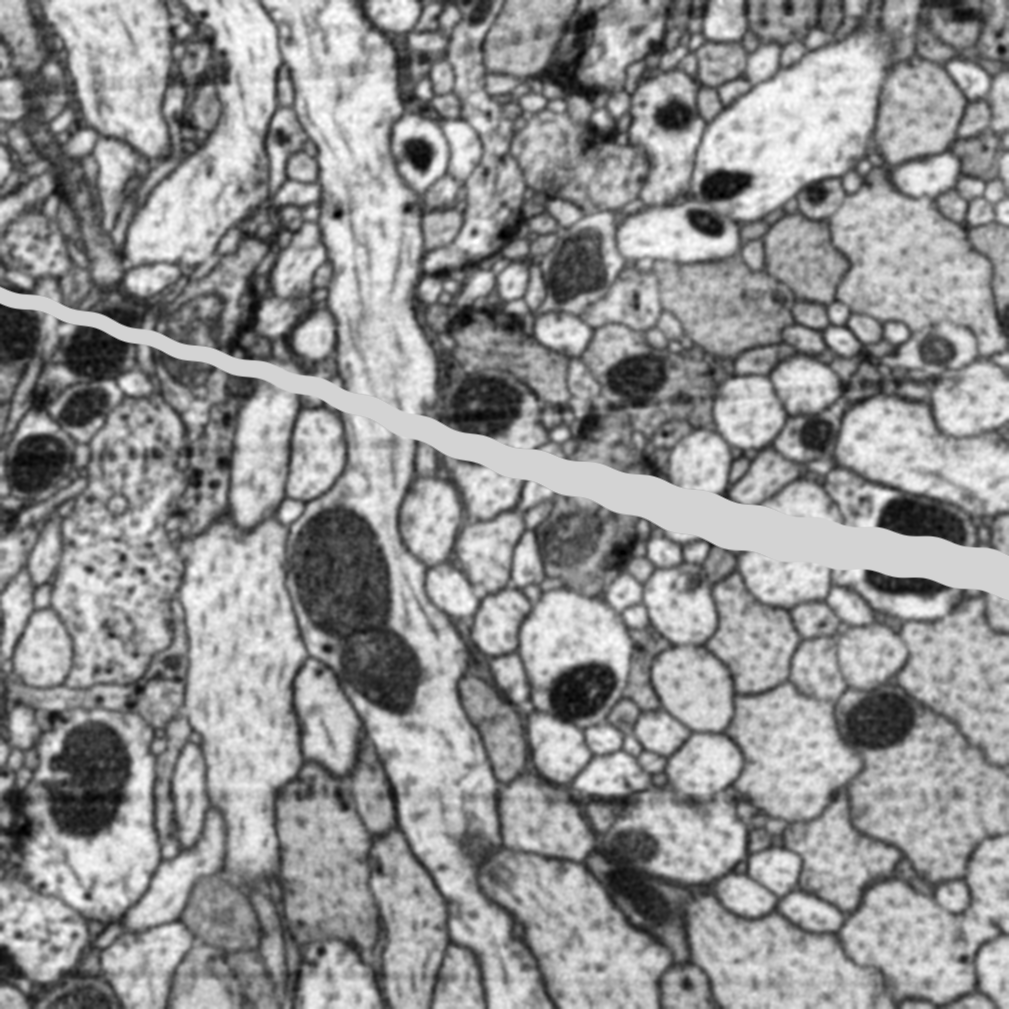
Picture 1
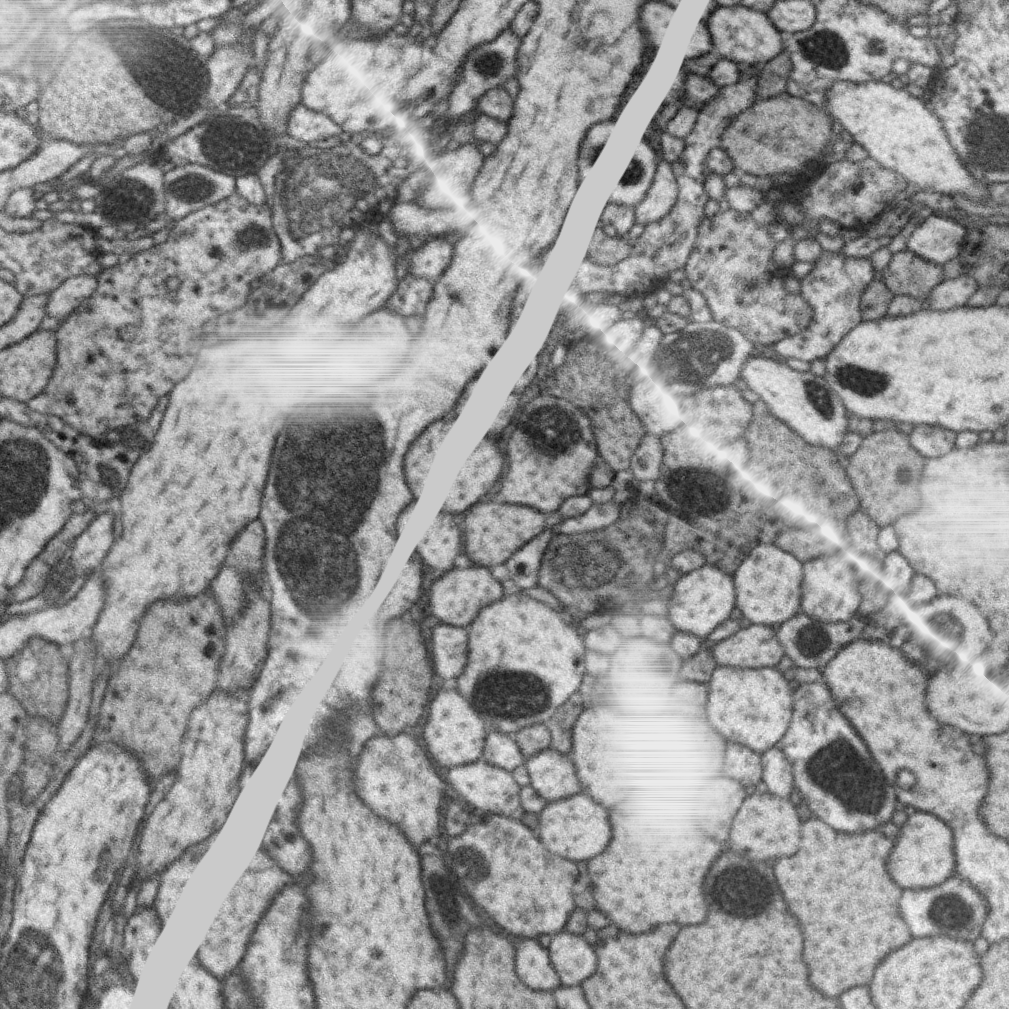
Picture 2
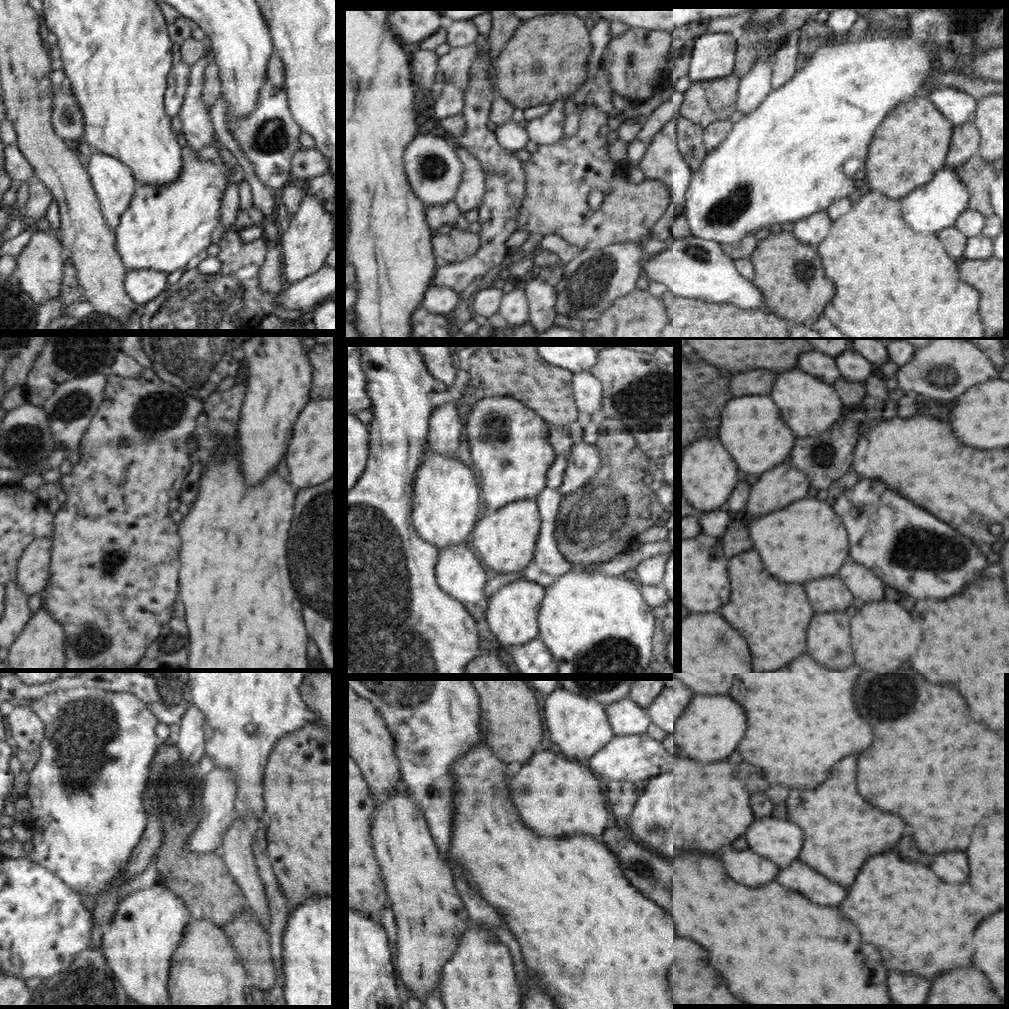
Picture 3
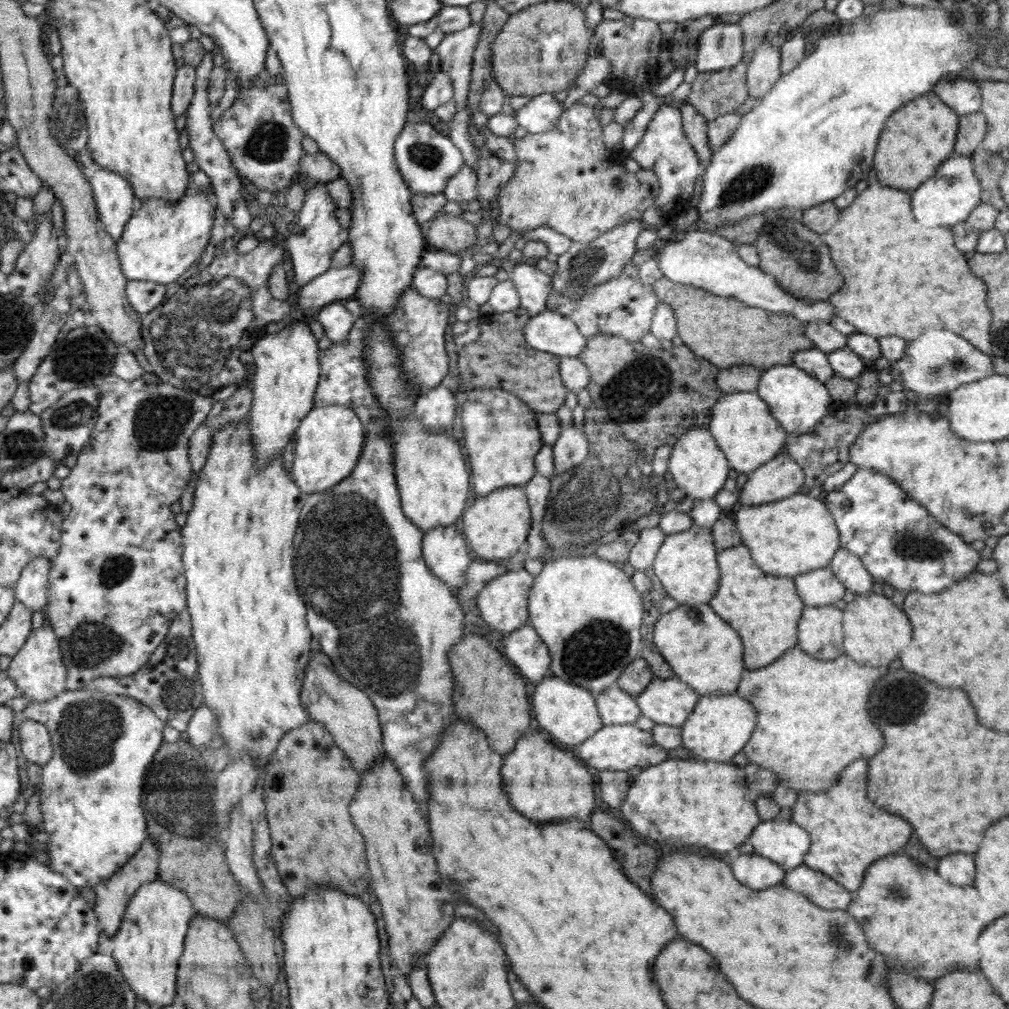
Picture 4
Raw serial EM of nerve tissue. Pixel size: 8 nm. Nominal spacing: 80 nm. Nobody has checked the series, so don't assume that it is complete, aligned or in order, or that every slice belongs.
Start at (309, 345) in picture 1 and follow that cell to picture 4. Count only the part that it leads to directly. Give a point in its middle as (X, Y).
(335, 319)

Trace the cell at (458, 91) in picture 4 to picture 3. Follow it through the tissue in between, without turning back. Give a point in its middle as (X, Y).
(456, 65)

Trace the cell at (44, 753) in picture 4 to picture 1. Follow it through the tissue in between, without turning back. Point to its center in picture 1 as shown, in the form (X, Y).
(24, 733)

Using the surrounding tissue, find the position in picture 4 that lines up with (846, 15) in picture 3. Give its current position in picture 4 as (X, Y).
(853, 7)

